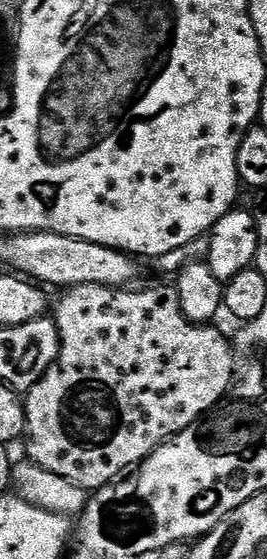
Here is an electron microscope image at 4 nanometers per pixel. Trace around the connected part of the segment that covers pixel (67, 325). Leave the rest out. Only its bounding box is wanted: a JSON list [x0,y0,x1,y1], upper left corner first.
[24,284,236,492]

